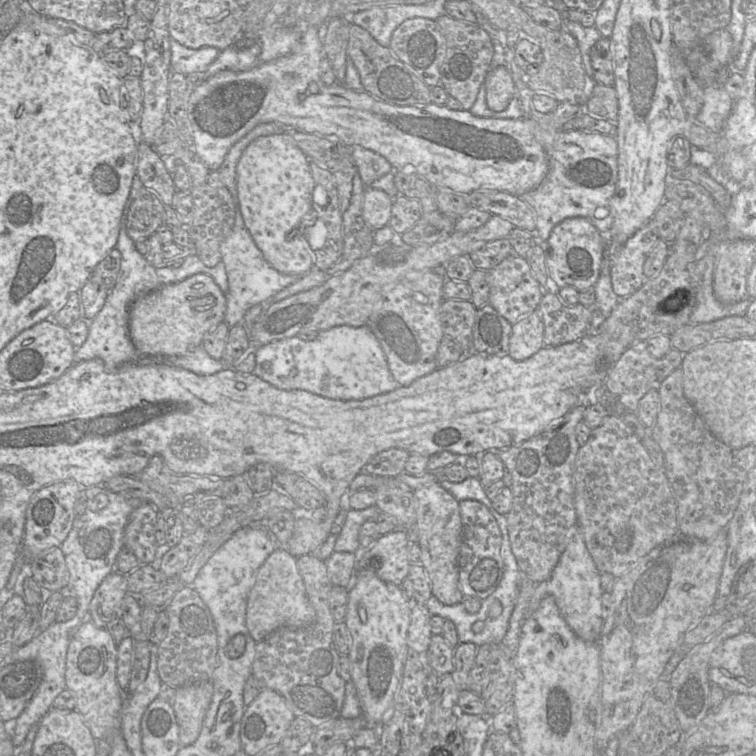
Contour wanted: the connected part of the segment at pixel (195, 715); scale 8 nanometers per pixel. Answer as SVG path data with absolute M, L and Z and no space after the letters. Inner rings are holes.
M211 680L178 687L172 702L182 746L193 744L199 737L214 692Z

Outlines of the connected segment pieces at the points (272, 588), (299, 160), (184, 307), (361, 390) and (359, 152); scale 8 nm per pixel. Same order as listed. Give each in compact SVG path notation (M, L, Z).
M276 548L258 569L248 597L246 626L249 633L258 642L280 627L307 627L315 621L315 616L297 566L297 557L286 548Z
M289 132L256 138L237 164L237 191L245 226L265 260L283 274L303 276L314 268L314 252L299 232L299 226L311 211L313 184L310 160Z
M198 273L137 298L129 310L129 336L142 356L179 356L199 345L207 332L225 321L226 294L211 276Z
M347 325L335 326L328 330L319 331L318 336L311 341L305 341L300 339L298 336L293 336L290 338L274 341L262 346L254 346L254 349L252 349L251 351L254 351L255 353L255 362L256 362L254 371L252 373L258 376L259 378L261 378L262 380L268 382L272 386L281 390L303 390L322 397L335 399L335 400L362 400L379 394L391 392L401 386L394 379L388 367L385 354L379 342L375 337L374 333L370 330L369 327L367 327L367 325L361 327L352 327Z
M359 145L351 148L354 165L366 187L370 187L372 182L394 171L393 166L382 155Z

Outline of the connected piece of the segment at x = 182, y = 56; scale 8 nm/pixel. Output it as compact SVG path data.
M170 38L172 73L184 75L203 73L219 56L220 50L215 47L191 49Z

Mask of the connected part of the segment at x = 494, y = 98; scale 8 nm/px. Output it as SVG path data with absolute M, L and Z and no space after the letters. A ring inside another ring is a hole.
M505 66L490 69L485 77L486 103L490 110L504 111L516 92L511 72Z

